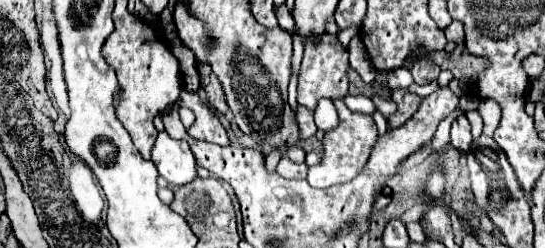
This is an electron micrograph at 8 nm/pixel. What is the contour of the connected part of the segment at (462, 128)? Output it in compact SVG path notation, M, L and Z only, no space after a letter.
M461 116L451 126L451 146L455 146L461 152L467 152L471 148L471 142L473 142L473 138L471 138L469 120L465 116Z

